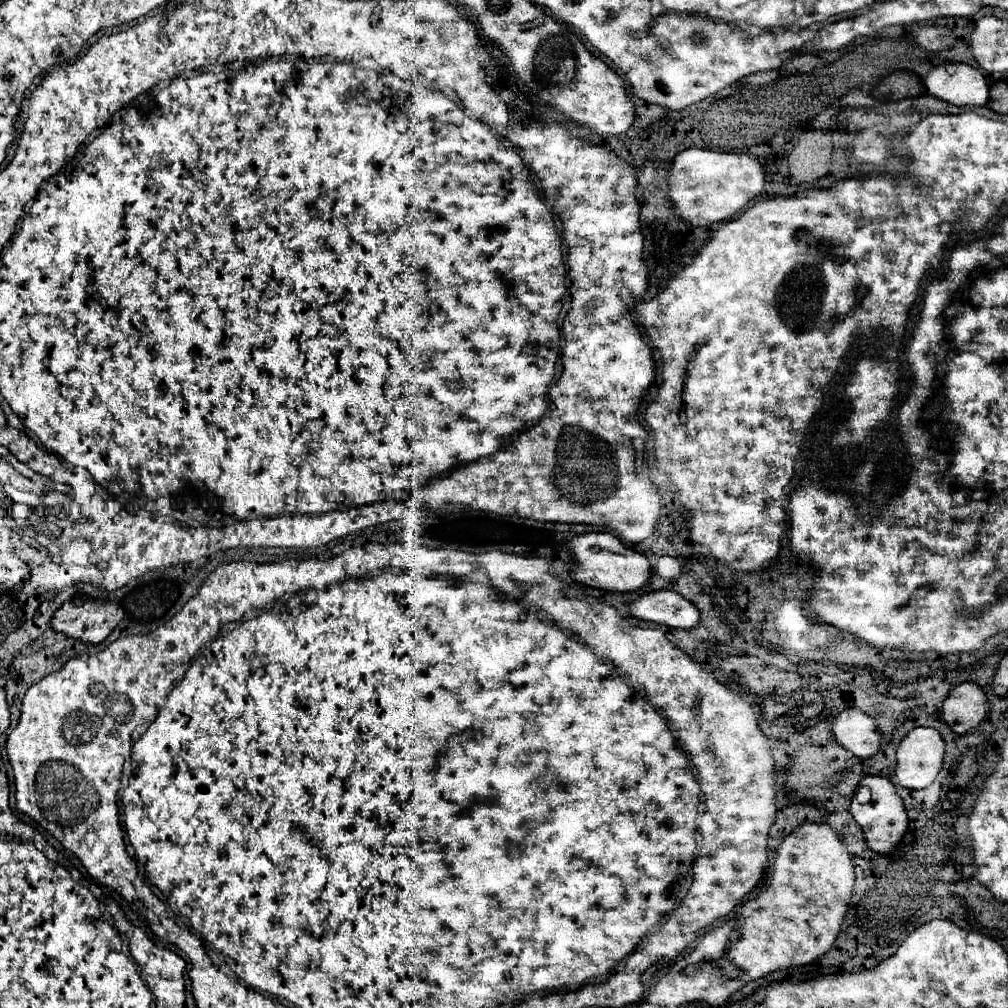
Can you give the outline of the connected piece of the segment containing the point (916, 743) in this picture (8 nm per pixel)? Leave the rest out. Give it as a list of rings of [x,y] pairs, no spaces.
[[[918,726],[910,730],[896,752],[898,766],[894,774],[898,784],[910,790],[930,786],[942,768],[944,748],[944,738],[936,728]]]

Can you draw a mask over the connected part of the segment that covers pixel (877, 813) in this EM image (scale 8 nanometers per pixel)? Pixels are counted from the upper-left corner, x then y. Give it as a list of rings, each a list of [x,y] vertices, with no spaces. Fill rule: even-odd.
[[[868,774],[860,780],[860,784],[868,786],[872,790],[872,798],[870,798],[868,804],[852,802],[850,812],[852,812],[854,820],[858,822],[858,826],[862,828],[864,838],[868,842],[868,848],[872,848],[878,854],[888,854],[898,846],[898,842],[902,840],[902,836],[908,828],[908,816],[906,816],[906,810],[904,810],[904,802],[902,802],[902,798],[898,796],[894,784],[888,778]]]

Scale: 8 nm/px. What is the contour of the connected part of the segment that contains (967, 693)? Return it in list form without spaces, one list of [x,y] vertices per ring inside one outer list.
[[[974,682],[958,684],[944,702],[942,720],[956,732],[968,734],[974,730],[988,714],[990,706],[984,690]]]

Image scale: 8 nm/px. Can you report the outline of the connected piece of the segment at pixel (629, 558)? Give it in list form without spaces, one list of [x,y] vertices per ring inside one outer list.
[[[588,532],[584,536],[576,536],[574,540],[570,540],[570,544],[566,544],[566,548],[576,556],[572,578],[586,586],[612,592],[636,592],[652,578],[652,564],[648,562],[648,558],[622,544],[610,532]]]

